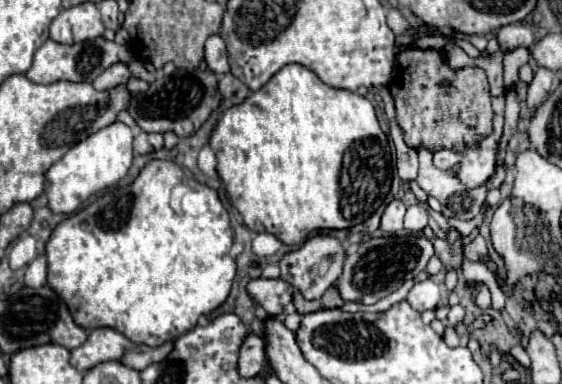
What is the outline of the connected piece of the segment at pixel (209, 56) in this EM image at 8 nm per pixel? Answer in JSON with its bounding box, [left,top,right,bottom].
[205,34,229,76]

